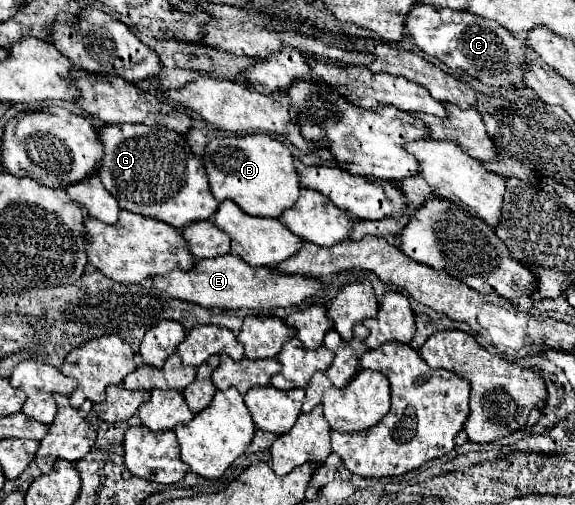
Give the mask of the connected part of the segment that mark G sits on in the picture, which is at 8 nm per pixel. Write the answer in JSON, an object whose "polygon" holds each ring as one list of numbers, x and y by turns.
{"polygon":[[125,123,105,125,99,129,99,141,103,143,103,159,97,173,99,177,91,175,65,187,69,197,85,207,91,217,113,225,121,207,181,229,189,223,209,219,215,213,219,203,211,195,205,167,193,155,183,135,169,129]]}

